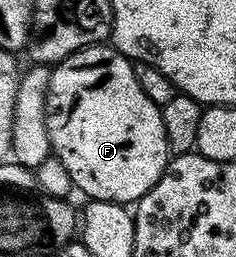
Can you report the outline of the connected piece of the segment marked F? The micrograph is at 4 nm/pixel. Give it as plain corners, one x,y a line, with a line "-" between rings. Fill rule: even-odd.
105,43
93,44
91,48
82,48
78,52
73,52
68,59
53,65
46,95
46,125
48,126
51,153
57,156
60,162
64,162
64,170
68,170
71,185
77,191
79,188
90,200
110,200
114,204
133,205
144,194
148,194
148,190
152,190
152,186
156,186
156,182
162,177
167,164
172,159
168,138
164,134
164,118
161,107
154,104
152,98
148,98
148,94
144,94
144,90
140,90
140,82
136,82
132,61
122,55
117,48
107,46

